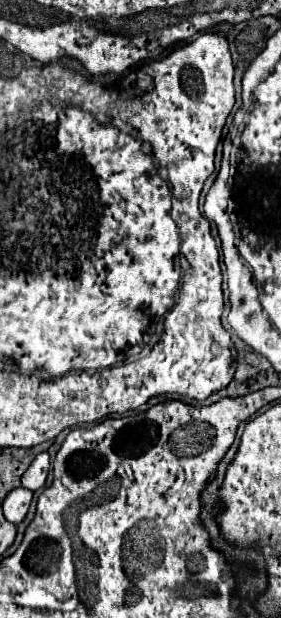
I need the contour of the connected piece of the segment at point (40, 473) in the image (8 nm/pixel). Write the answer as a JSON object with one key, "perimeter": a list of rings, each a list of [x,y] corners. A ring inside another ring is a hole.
{"perimeter":[[[41,452],[33,464],[27,468],[27,472],[23,474],[21,478],[21,484],[29,490],[39,490],[45,486],[45,480],[47,480],[47,472],[49,472],[49,466],[51,466],[51,458],[47,452]]]}

